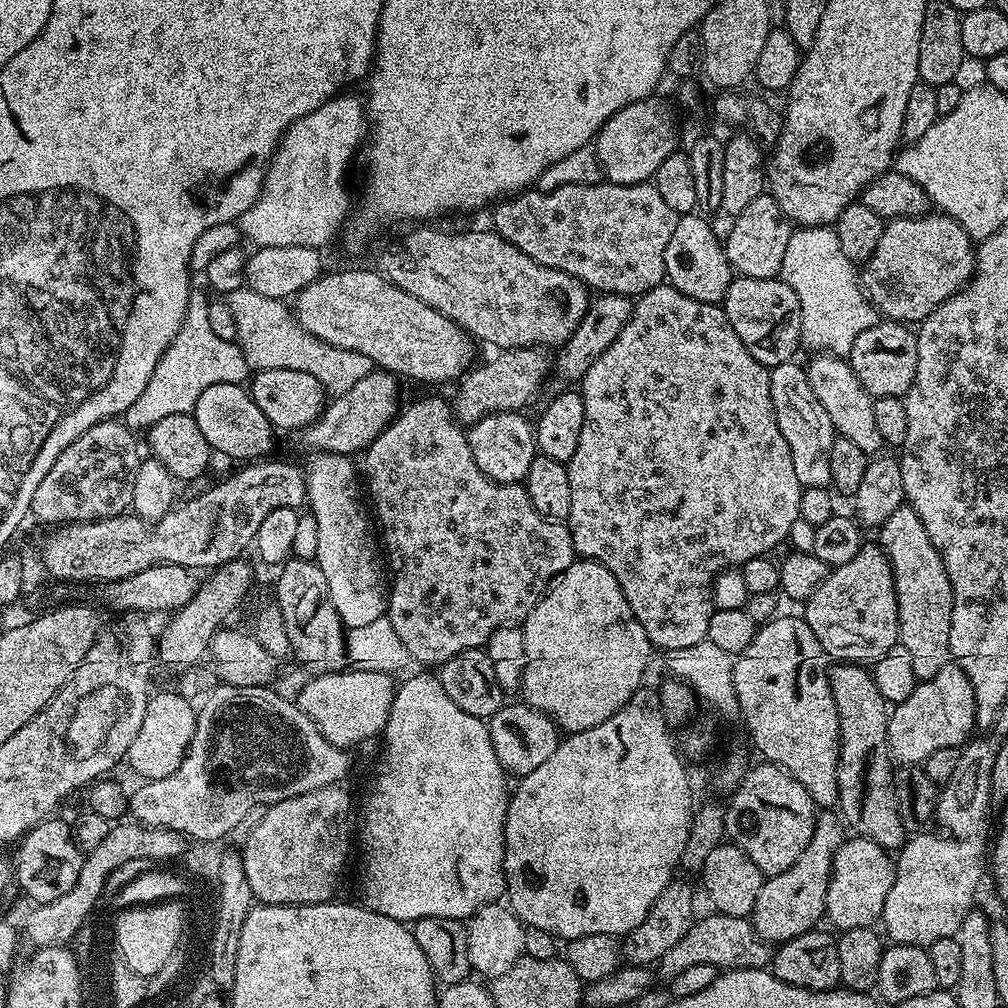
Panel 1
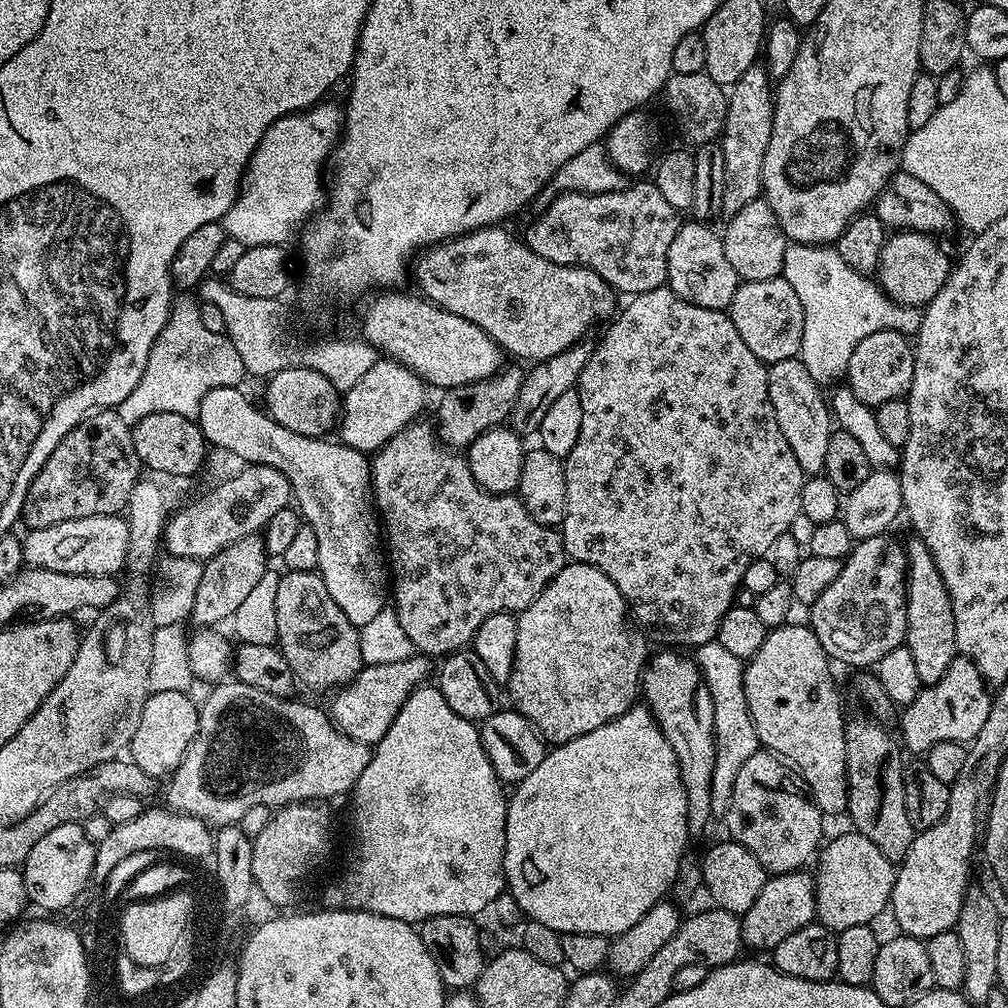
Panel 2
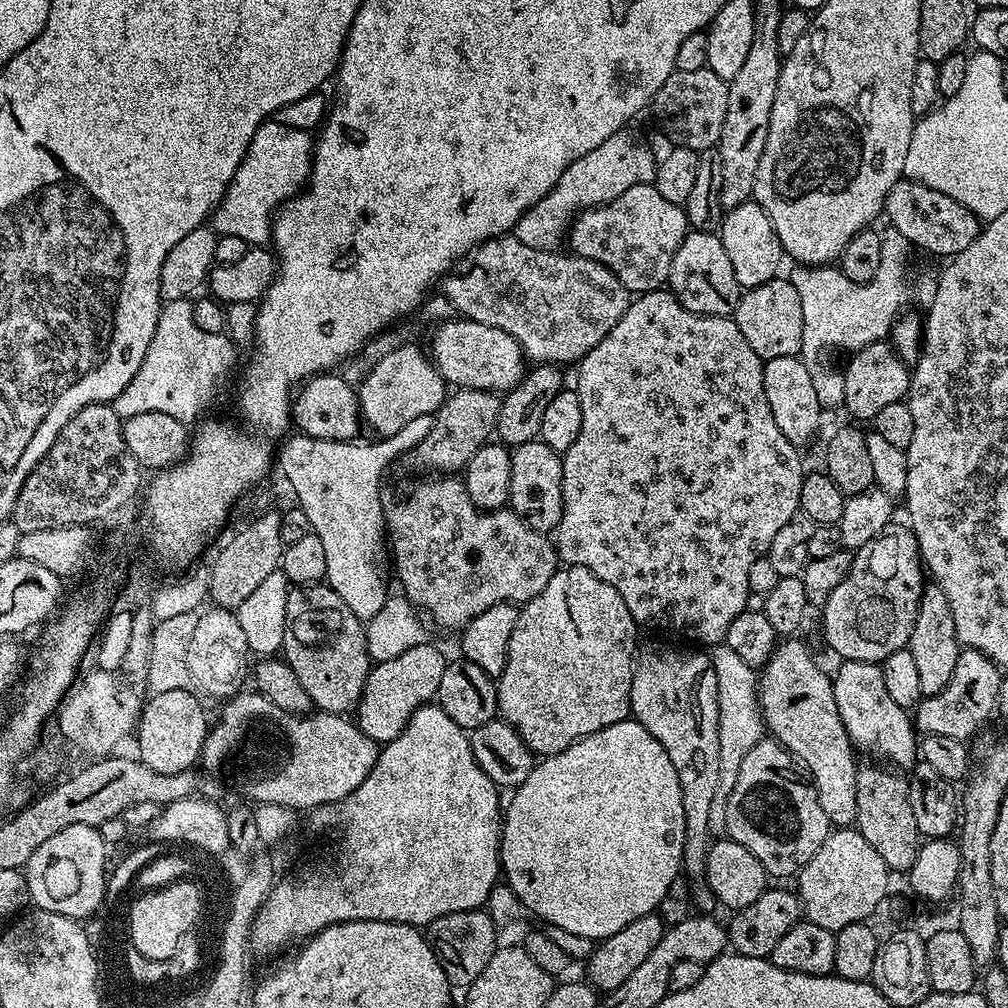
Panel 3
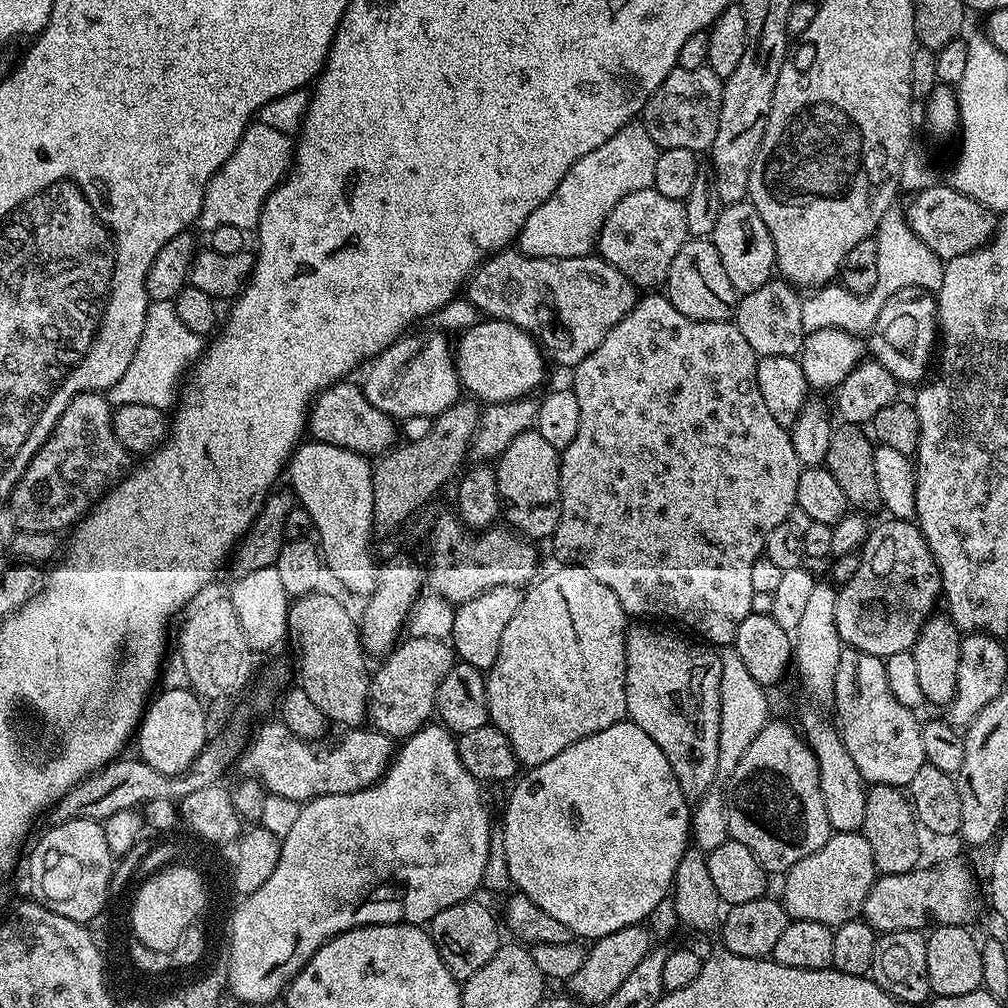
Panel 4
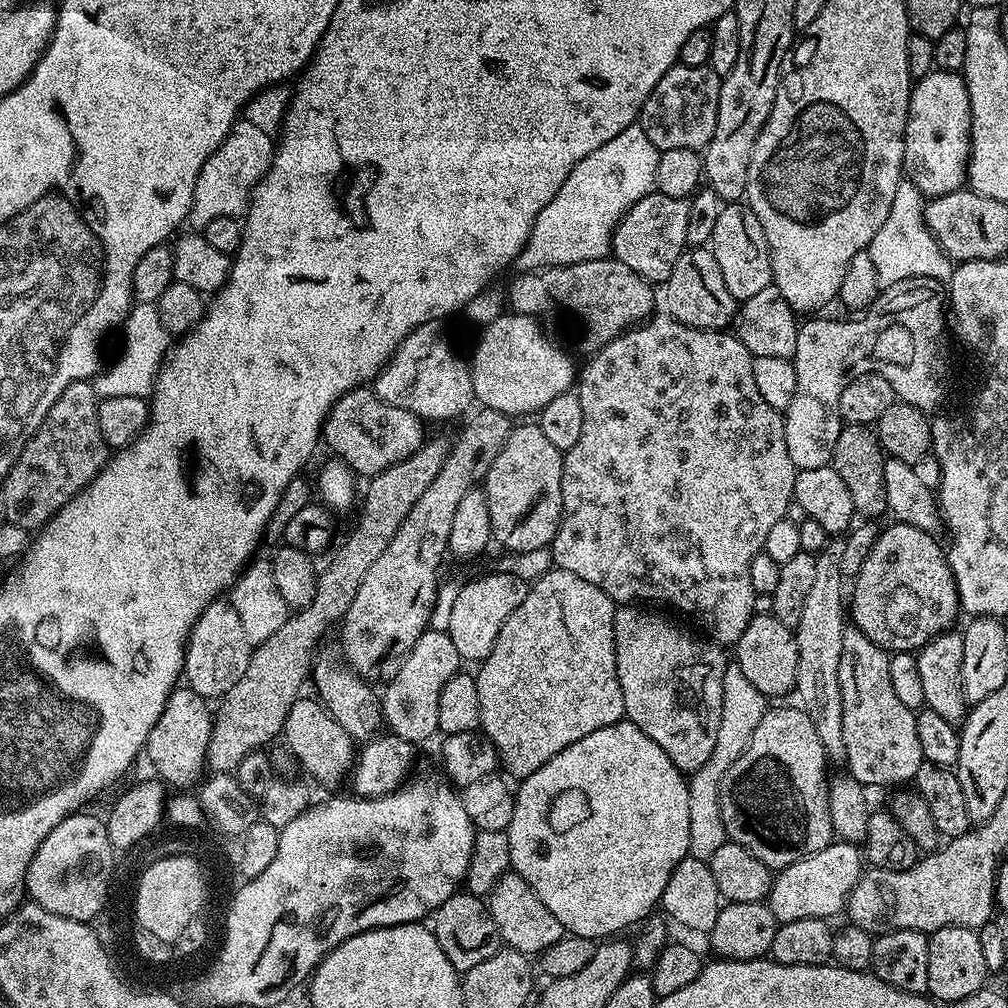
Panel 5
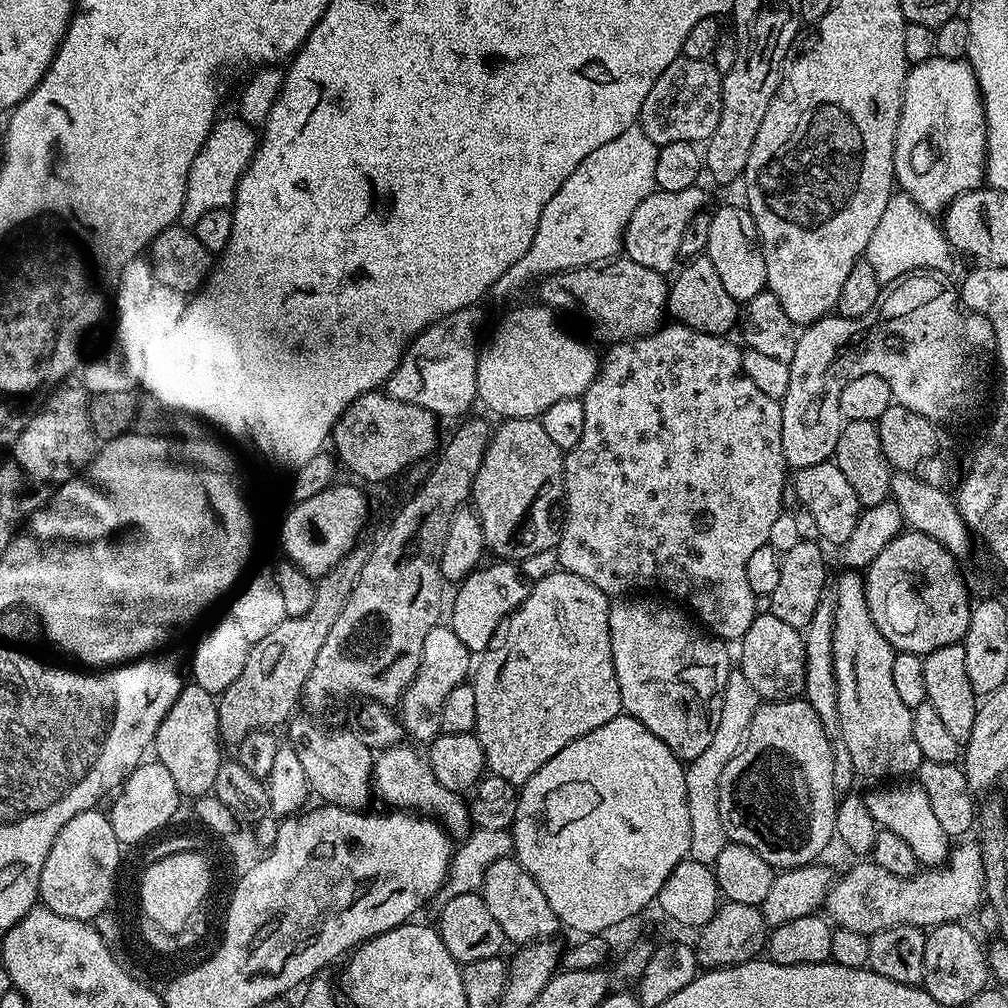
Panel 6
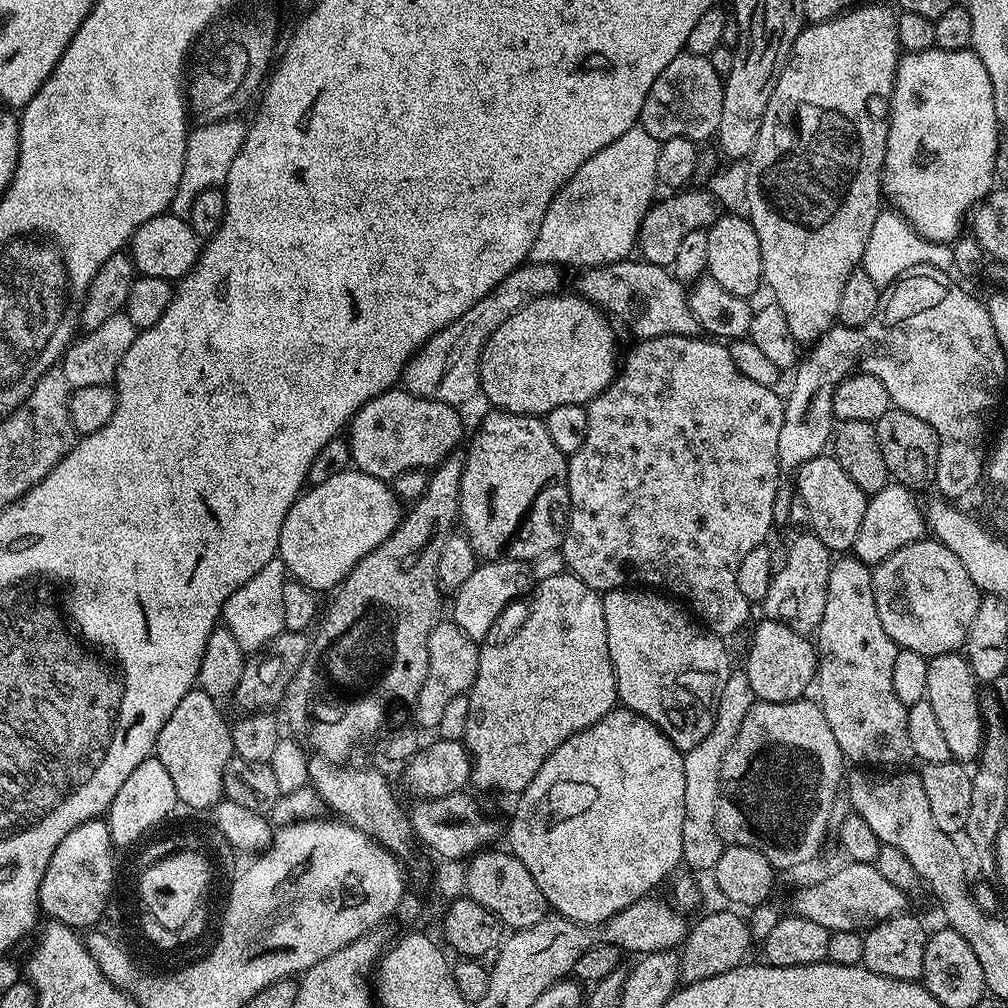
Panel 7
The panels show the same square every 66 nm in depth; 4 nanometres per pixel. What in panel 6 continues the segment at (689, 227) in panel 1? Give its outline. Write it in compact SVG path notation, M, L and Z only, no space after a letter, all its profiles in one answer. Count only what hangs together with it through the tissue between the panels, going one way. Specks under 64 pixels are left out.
M701 254L681 263L671 277L666 312L673 321L684 324L687 328L715 336L728 336L731 328L737 327L742 308L737 300L726 294L726 289L718 278L718 270L714 270L714 262L710 262L707 255Z

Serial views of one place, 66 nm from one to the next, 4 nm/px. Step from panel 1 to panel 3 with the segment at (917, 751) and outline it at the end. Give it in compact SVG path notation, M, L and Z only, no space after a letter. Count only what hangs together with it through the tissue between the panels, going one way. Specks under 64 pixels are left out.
M961 647L954 675L938 694L925 696L914 709L914 724L924 734L947 734L965 742L991 718L1000 702L1001 669L986 654Z

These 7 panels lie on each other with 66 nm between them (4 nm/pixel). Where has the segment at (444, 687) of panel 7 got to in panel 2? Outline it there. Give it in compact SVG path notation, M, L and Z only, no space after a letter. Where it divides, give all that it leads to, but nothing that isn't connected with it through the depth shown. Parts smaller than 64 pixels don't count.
M414 654L402 662L386 662L385 664L370 664L361 667L353 680L343 685L335 693L330 707L333 724L363 744L374 746L390 730L394 718L398 718L398 710L410 698L416 688L425 683L428 676L429 657Z

